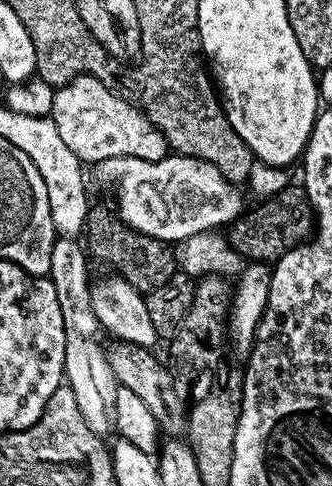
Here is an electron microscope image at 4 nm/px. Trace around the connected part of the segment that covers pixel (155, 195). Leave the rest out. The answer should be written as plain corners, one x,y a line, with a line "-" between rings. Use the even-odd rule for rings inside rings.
168,155
157,159
156,161
146,161
145,159
137,159
136,157
114,157
113,159
105,159
104,161
94,162
93,169
95,169
95,177
103,185
112,185
115,188
114,204
117,206
118,217
129,228
138,233
144,233
157,240
166,241
168,243
182,243
189,239
190,236
197,235
201,232
209,232
211,230
218,230
222,227
228,226
231,222
239,217
240,213
244,210
243,197
239,194
240,186
236,182
230,181
225,175
221,175
221,171
217,167
213,167
213,163
202,161
197,158
180,157
178,155

